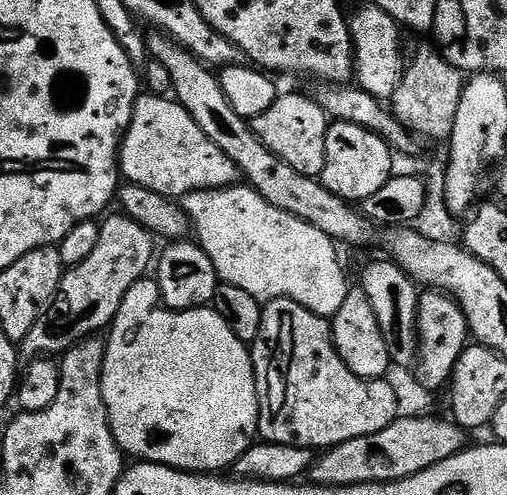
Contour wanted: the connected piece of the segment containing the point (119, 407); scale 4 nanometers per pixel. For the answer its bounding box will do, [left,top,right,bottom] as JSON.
[103,278,259,474]

